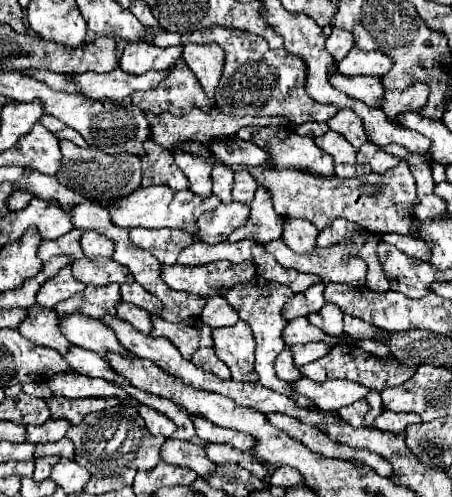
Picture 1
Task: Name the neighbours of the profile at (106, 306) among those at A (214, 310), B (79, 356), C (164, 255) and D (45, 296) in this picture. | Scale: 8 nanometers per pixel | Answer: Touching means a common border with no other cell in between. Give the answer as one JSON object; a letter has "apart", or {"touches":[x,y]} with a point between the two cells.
{"A":"apart","B":"apart","C":"apart","D":{"touches":[70,297]}}

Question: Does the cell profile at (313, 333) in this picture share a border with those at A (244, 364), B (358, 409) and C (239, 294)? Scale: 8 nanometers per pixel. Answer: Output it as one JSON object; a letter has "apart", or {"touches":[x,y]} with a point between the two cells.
{"A":"apart","B":"apart","C":{"touches":[282,334]}}

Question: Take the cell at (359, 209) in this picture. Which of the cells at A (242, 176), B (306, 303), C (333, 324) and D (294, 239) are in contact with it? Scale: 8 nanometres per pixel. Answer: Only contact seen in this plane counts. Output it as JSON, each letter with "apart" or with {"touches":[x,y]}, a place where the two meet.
{"A":{"touches":[252,175]},"B":"apart","C":"apart","D":{"touches":[304,219]}}

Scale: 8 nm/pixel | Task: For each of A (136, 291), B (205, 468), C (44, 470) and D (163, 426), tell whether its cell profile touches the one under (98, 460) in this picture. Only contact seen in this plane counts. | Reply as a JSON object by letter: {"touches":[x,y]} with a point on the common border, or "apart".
{"A":"apart","B":{"touches":[160,449]},"C":"apart","D":{"touches":[147,426]}}

